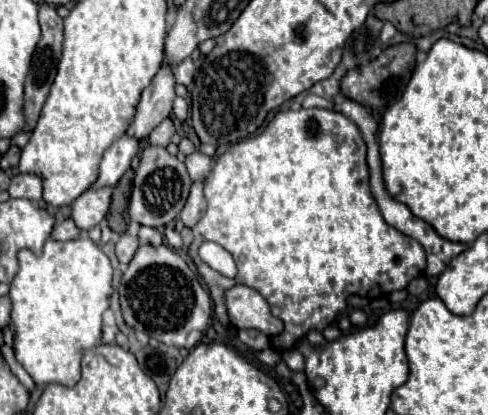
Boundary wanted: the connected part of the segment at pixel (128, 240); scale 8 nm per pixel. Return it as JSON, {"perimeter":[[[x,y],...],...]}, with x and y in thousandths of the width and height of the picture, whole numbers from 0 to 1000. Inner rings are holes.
{"perimeter":[[[273,559],[248,564],[248,573],[240,583],[240,622],[244,622],[244,631],[252,641],[260,641],[268,631],[268,622],[277,617],[281,598],[285,598],[285,578],[281,578],[281,569]]]}

